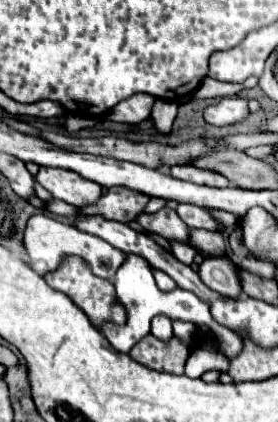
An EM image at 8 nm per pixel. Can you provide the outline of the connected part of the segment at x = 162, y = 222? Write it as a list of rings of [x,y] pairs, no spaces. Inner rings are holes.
[[[163,207],[161,211],[153,213],[153,215],[145,215],[141,213],[137,217],[139,225],[145,229],[145,231],[151,231],[151,233],[157,233],[161,237],[165,237],[167,241],[179,241],[179,243],[185,243],[185,245],[191,245],[189,243],[189,227],[179,219],[179,215],[169,209],[169,207]]]

